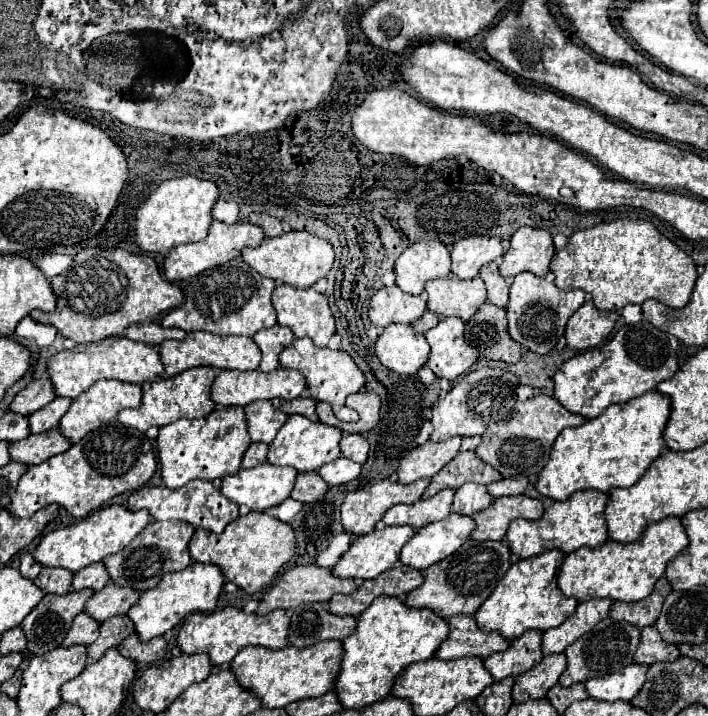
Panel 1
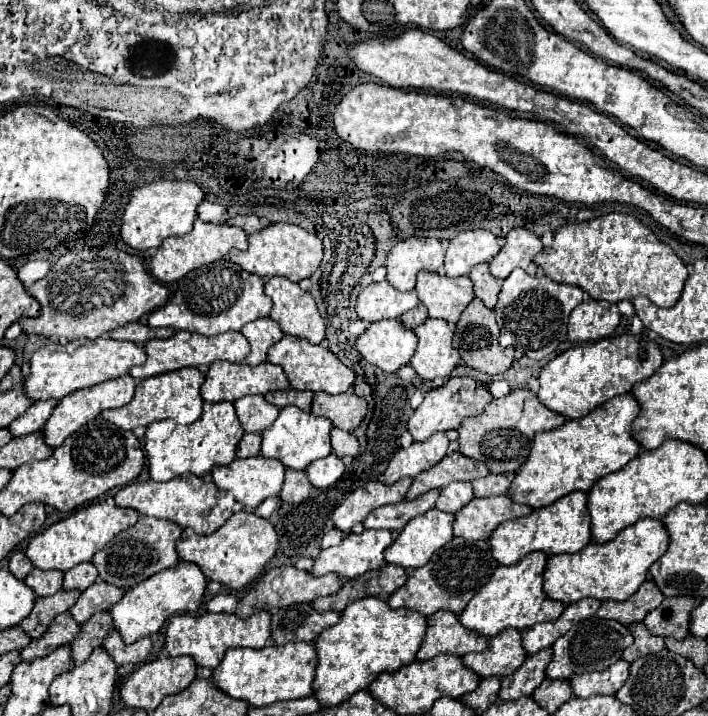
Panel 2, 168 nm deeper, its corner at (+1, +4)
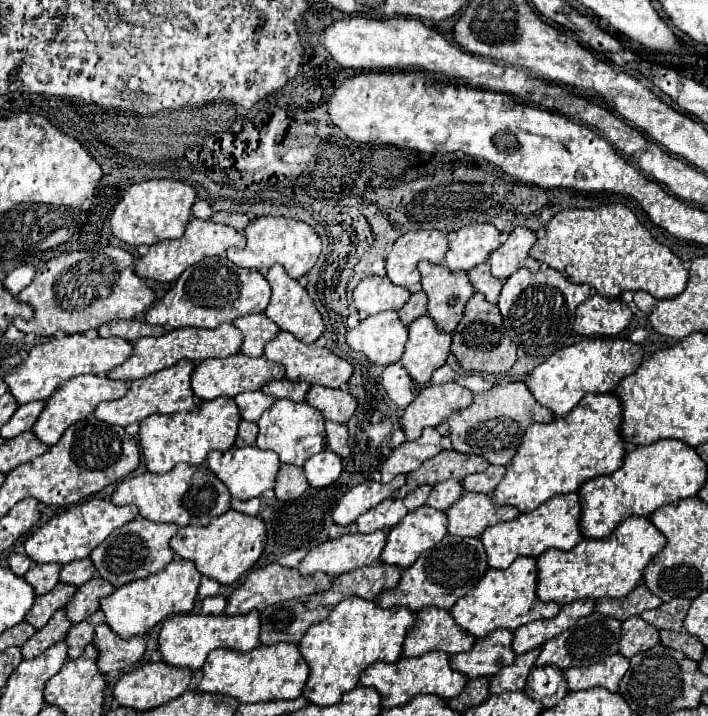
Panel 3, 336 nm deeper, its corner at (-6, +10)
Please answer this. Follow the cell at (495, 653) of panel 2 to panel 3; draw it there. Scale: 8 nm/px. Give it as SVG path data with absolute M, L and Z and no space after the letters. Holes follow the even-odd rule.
M493 630L485 638L477 640L471 650L449 656L449 666L469 680L473 678L489 678L497 674L501 668L513 662L513 648L511 648L513 634L509 630Z

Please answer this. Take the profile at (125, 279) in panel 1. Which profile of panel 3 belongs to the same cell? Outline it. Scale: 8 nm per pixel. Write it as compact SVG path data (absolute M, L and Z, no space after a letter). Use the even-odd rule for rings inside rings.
M105 246L99 252L81 252L49 260L37 270L33 282L17 294L17 300L29 304L35 312L29 322L13 320L17 330L37 336L55 336L55 332L79 334L111 320L131 320L155 302L155 292L145 280L133 276L135 258L129 252L113 246Z

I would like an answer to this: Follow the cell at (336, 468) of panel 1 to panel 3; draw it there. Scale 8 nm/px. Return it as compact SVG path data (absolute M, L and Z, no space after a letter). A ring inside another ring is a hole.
M323 450L315 456L311 456L305 464L303 464L305 476L309 486L313 488L325 488L329 484L333 484L339 474L341 474L341 458L337 454L333 454L331 450Z

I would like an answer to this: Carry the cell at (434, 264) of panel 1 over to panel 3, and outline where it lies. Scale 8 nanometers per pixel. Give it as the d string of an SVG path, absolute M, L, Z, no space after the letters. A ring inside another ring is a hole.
M415 230L399 236L387 252L387 278L393 284L411 288L419 282L419 260L441 264L449 248L447 234L439 230Z

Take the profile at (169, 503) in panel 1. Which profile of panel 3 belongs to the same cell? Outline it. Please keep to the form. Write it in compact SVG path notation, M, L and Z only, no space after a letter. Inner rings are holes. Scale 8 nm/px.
M177 464L163 476L145 472L141 476L121 480L111 496L111 502L135 504L139 508L139 514L151 522L173 522L177 526L189 526L189 524L205 526L213 518L229 510L231 496L229 490L225 490L225 484L221 484L215 474L209 474L209 468L205 464L201 466Z

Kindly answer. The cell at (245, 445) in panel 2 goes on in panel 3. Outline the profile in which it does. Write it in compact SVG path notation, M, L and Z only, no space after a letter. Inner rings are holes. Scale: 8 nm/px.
M241 420L239 422L239 432L237 432L237 438L235 438L235 446L237 448L251 446L251 444L255 444L255 438L257 438L257 424Z

